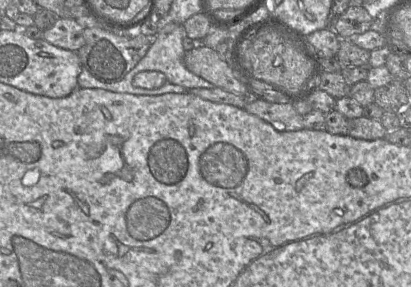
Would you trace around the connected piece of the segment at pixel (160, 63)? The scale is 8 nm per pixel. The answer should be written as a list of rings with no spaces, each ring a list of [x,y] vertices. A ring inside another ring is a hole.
[[[165,20],[162,22],[156,35],[152,38],[151,45],[146,54],[122,79],[113,82],[103,82],[92,76],[86,69],[82,68],[77,79],[77,85],[79,88],[104,89],[119,93],[147,95],[148,89],[133,86],[133,77],[141,71],[159,71],[165,75],[168,83],[176,84],[186,89],[214,87],[210,82],[195,75],[185,67],[185,50],[182,45],[185,36],[186,33],[181,23]]]

